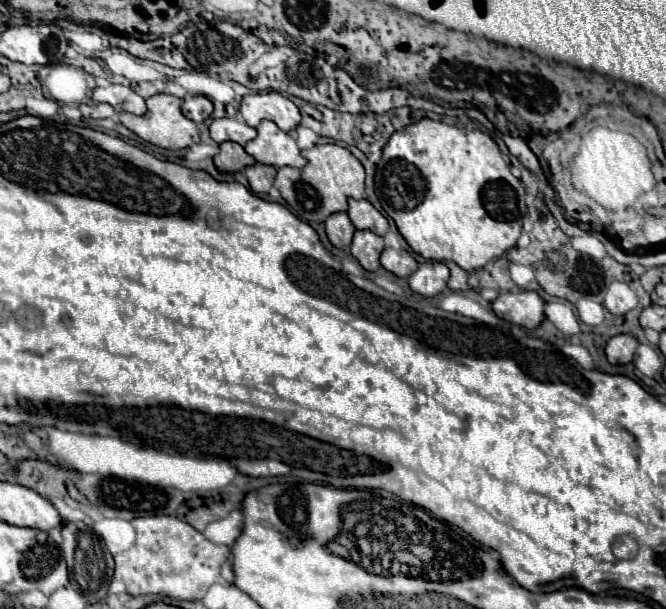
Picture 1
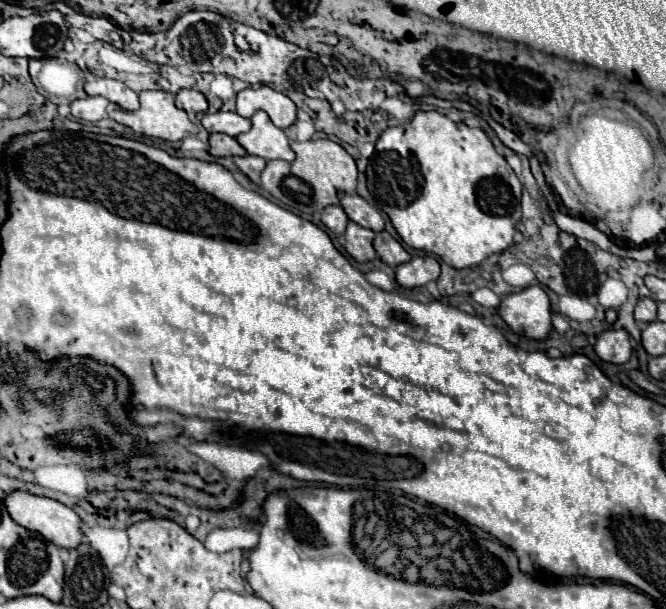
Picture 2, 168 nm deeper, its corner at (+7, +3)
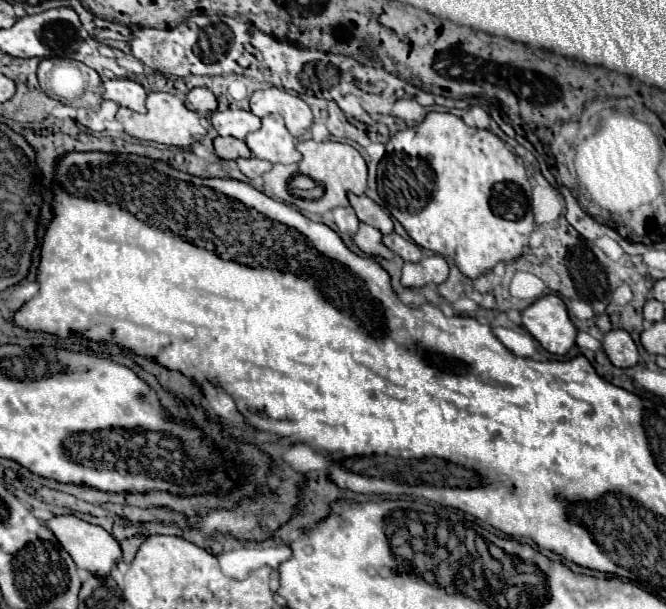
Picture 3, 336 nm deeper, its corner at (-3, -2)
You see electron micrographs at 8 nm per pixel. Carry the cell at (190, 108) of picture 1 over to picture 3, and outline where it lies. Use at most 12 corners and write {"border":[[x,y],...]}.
{"border":[[206,87],[188,91],[186,105],[200,115],[216,111],[216,97]]}

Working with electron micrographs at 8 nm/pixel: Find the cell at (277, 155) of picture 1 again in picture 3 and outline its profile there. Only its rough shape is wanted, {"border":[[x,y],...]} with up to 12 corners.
{"border":[[280,115],[262,117],[246,137],[252,155],[270,163],[298,163]]}

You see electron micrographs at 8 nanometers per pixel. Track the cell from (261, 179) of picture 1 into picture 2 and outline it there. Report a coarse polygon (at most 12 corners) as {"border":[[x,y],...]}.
{"border":[[234,158],[236,166],[254,182],[266,168],[264,158]]}

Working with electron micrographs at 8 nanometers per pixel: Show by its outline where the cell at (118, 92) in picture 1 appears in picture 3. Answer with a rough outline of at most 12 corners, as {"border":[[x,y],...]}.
{"border":[[130,79],[104,81],[104,99],[144,113],[146,91]]}

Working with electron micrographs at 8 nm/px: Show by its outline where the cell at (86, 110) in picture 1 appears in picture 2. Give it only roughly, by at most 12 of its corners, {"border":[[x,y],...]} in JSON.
{"border":[[88,96],[70,104],[72,116],[84,122],[106,118],[108,100]]}

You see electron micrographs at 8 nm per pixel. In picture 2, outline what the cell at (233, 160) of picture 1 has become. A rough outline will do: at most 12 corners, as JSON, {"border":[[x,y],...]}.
{"border":[[228,134],[210,136],[212,156],[244,156],[246,150]]}

